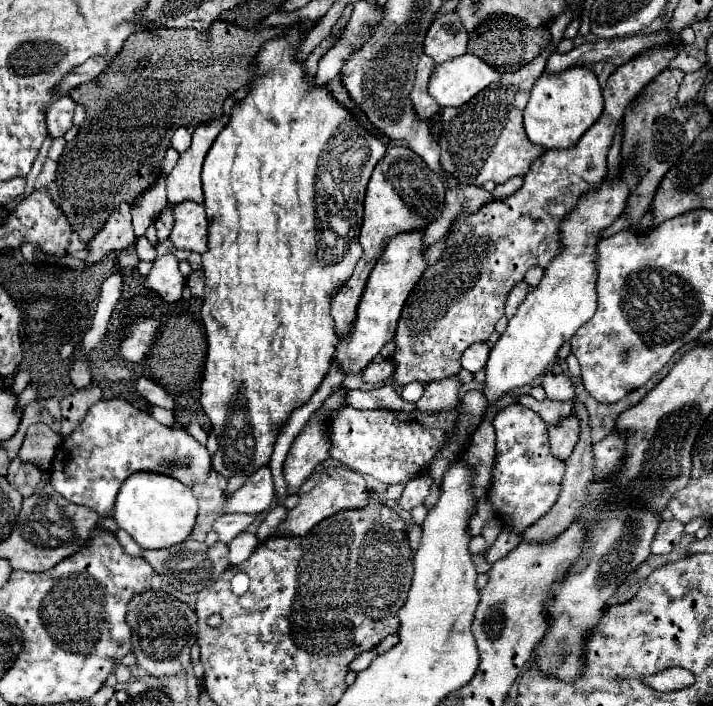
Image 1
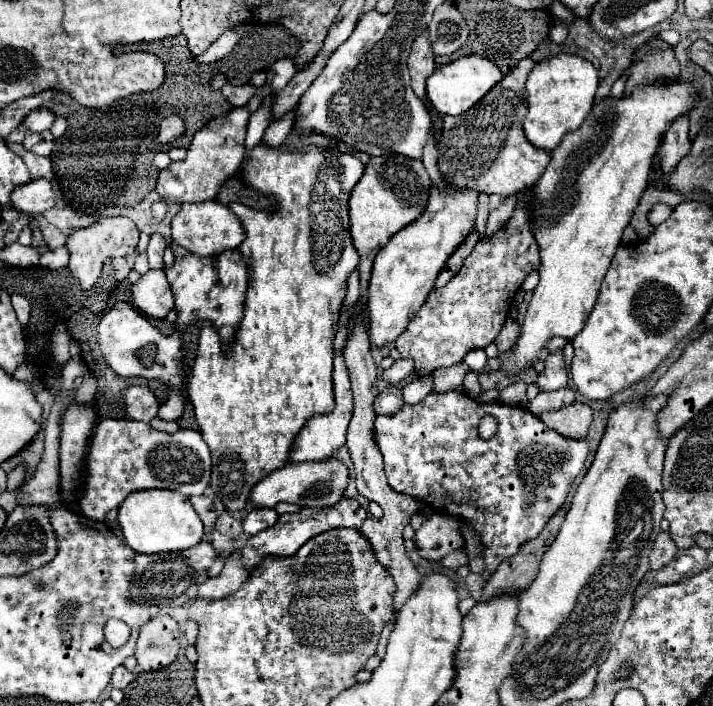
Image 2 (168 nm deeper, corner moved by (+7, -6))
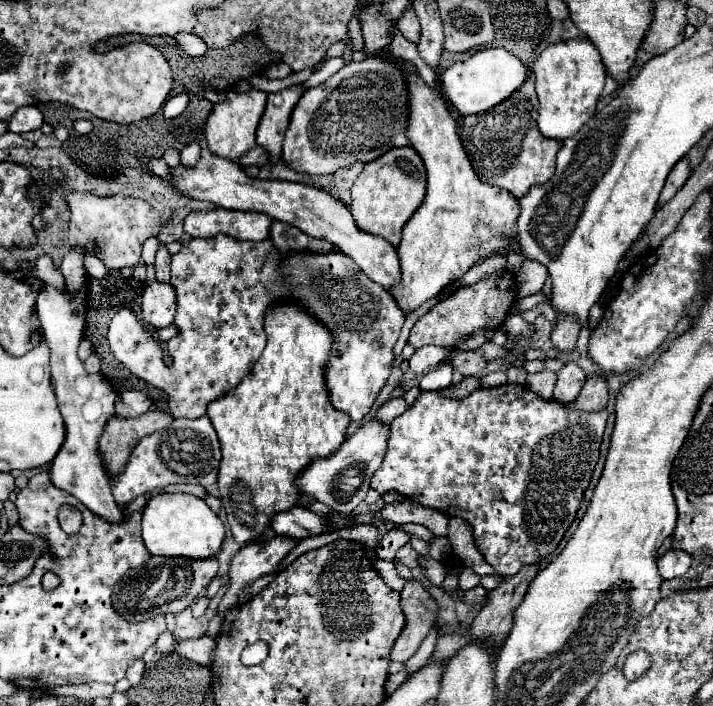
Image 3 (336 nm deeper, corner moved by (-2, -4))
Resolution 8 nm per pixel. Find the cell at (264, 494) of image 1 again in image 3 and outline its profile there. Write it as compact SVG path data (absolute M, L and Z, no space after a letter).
M367 422L363 424L353 436L345 438L345 442L327 458L315 458L297 478L295 478L295 488L305 494L315 498L317 502L327 504L335 512L351 514L367 496L369 482L373 472L379 468L385 450L387 450L387 436L389 436L389 426L377 424L377 422Z

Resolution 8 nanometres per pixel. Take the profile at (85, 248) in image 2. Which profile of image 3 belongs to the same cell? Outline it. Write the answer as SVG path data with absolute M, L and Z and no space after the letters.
M65 192L63 194L69 210L69 238L73 248L83 248L91 252L91 246L97 250L97 256L109 270L119 270L123 266L133 266L141 258L141 246L147 238L157 236L159 232L159 216L155 210L135 198L123 198L121 194L109 198L97 198L89 192Z

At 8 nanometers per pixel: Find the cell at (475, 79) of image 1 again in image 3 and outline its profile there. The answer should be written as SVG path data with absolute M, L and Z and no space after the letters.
M487 48L487 50L479 50L475 52L471 58L453 64L451 68L447 68L441 74L441 90L445 94L445 98L461 112L461 114L477 114L477 112L485 112L487 108L499 104L501 100L505 100L507 96L511 96L511 92L515 92L515 88L519 88L523 84L523 80L527 80L527 72L529 68L521 64L519 58L515 58L513 54L509 54L505 48Z

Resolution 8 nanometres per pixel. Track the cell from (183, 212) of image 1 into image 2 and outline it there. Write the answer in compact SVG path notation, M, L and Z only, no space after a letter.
M216 200L200 204L182 204L182 210L172 220L172 240L198 256L214 256L220 250L238 248L244 238L246 232L242 230L238 216L228 206Z

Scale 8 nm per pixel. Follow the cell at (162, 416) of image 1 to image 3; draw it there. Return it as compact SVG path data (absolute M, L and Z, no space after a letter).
M223 234L207 240L193 238L191 242L183 244L171 260L171 284L177 292L175 324L179 326L179 334L163 342L163 360L159 360L159 364L155 364L155 348L143 348L143 324L127 306L117 310L117 314L111 318L107 340L115 358L123 366L127 366L137 378L167 392L169 412L175 418L201 418L211 400L225 396L233 386L237 386L253 368L261 348L265 346L265 310L277 300L295 300L333 332L335 348L331 350L331 360L325 372L329 397L334 408L349 414L351 422L361 422L369 414L391 372L395 358L393 346L405 322L405 314L393 302L393 296L383 286L369 280L349 256L339 252L327 256L291 254L289 258L279 260L271 240L241 242Z

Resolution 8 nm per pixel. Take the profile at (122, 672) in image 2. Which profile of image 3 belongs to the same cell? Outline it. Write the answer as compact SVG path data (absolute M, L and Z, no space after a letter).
M133 660L129 662L129 668L127 668L127 680L131 682L131 686L137 686L141 676L143 676L143 670L145 670L145 664L143 660Z

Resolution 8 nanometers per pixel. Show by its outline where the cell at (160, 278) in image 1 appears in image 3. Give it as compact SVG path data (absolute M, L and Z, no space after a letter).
M145 282L145 290L141 296L141 318L145 324L153 328L165 328L173 322L177 310L175 288L163 282Z

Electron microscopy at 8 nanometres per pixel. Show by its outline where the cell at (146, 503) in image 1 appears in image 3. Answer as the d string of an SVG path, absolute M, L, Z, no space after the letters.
M157 494L143 508L143 542L155 556L215 556L225 538L225 526L205 500L191 494Z

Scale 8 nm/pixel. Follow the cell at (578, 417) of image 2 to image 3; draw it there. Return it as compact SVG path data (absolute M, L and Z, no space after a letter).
M593 376L585 382L579 396L569 404L579 412L599 412L607 406L607 384L601 376Z

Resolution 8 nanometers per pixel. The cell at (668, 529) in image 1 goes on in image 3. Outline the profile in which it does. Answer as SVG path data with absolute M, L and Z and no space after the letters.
M667 550L663 556L657 558L657 566L659 566L659 574L665 578L665 580L671 580L671 578L679 578L683 576L689 566L691 566L691 556L685 552L685 550Z

